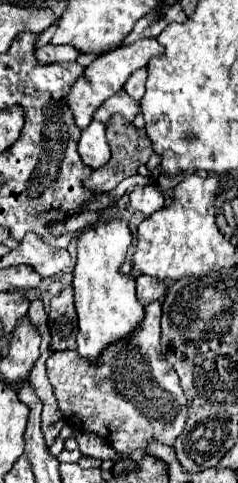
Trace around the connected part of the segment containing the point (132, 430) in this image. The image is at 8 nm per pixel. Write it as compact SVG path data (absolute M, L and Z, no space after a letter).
M154 301L146 307L146 319L142 327L128 337L126 341L118 341L112 345L112 367L102 357L98 363L84 361L76 351L56 351L48 357L48 379L54 389L54 397L58 401L58 409L66 417L70 425L84 433L96 433L102 437L118 455L130 455L136 449L148 447L152 441L174 447L176 437L184 431L188 419L188 399L180 389L178 375L172 365L164 359L160 347L160 303Z

